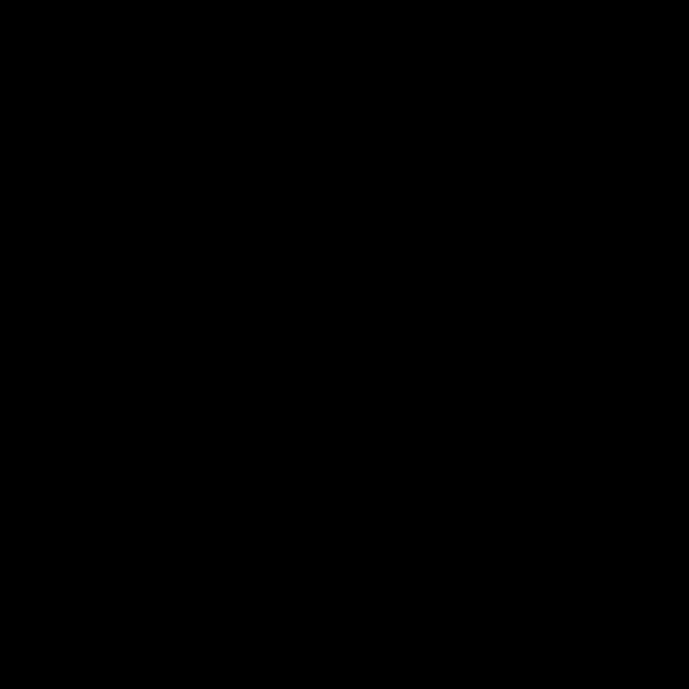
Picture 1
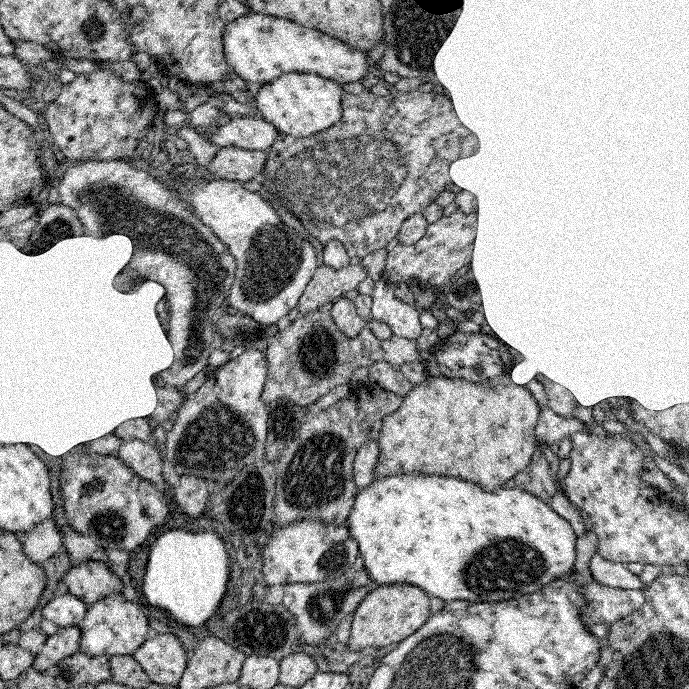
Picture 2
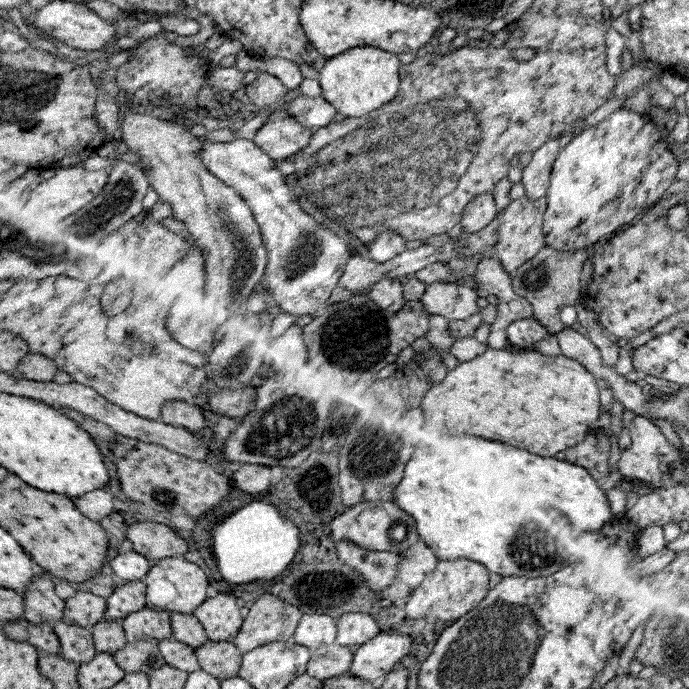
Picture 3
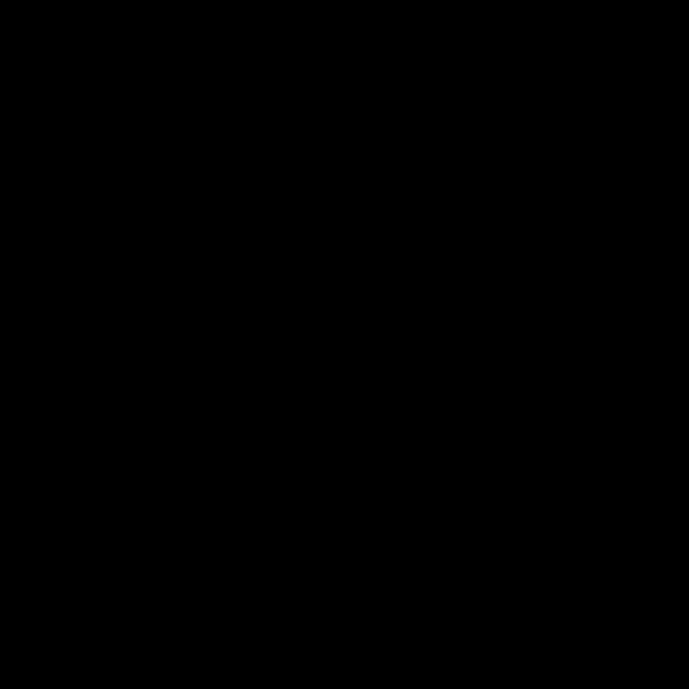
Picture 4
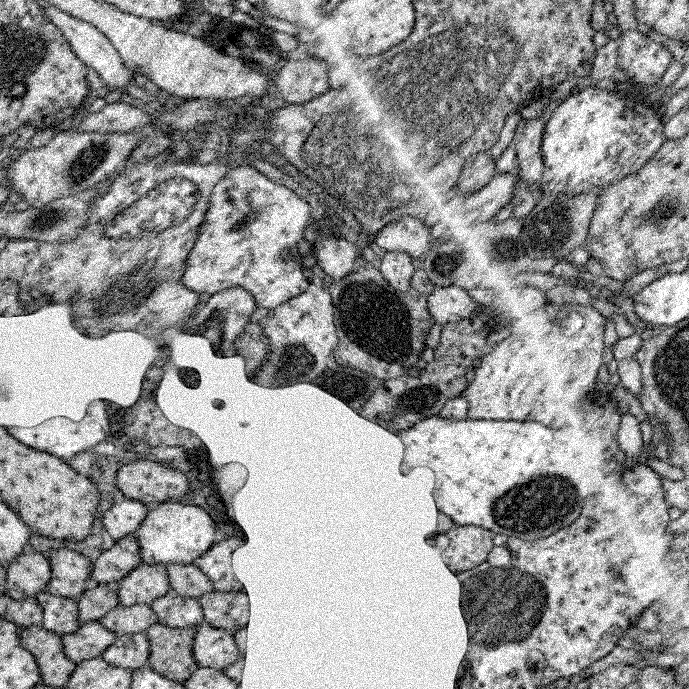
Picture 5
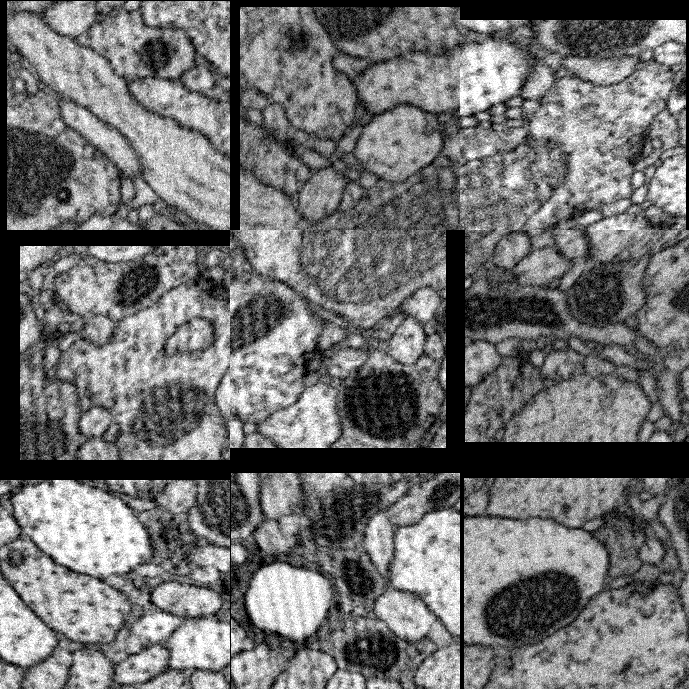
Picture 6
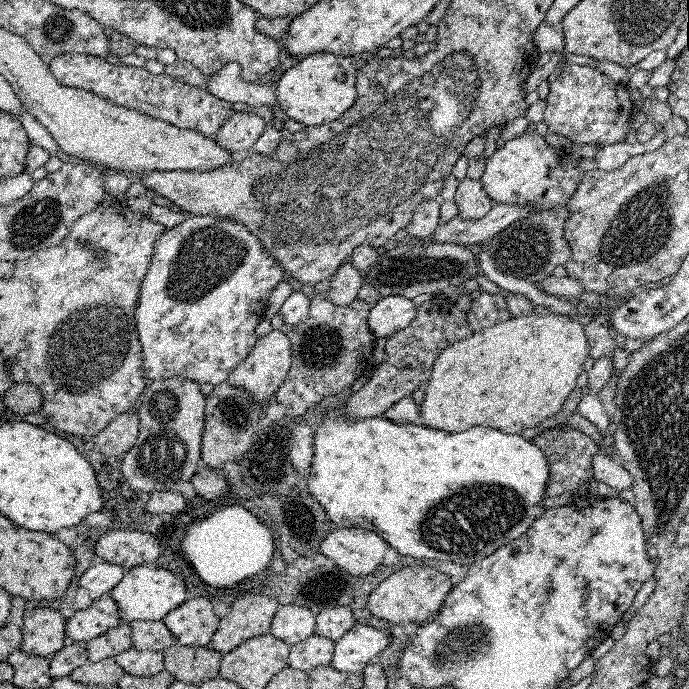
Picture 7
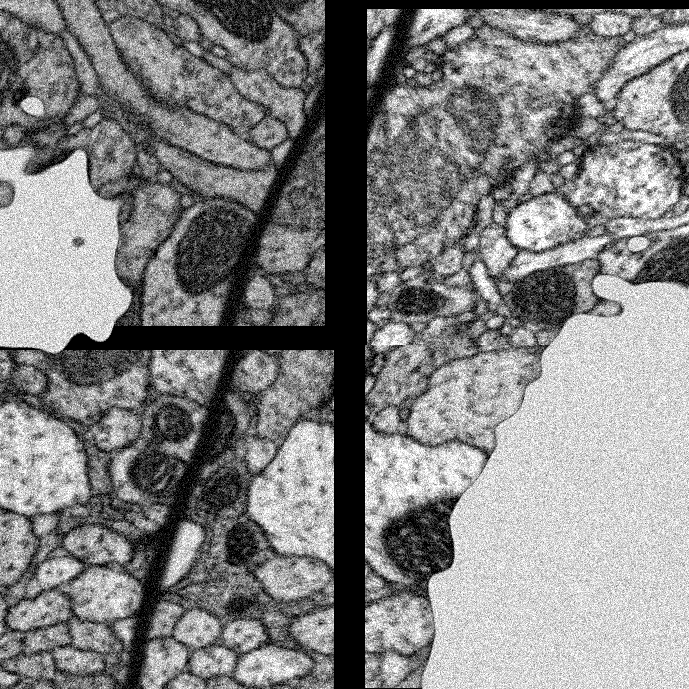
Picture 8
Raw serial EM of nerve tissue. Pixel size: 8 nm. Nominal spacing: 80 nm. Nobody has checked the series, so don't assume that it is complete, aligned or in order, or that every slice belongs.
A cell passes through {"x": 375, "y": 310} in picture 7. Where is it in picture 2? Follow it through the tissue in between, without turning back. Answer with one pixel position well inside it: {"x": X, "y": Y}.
{"x": 400, "y": 319}

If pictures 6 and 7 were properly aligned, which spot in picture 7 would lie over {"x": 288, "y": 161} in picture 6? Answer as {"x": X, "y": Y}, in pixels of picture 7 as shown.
{"x": 199, "y": 107}

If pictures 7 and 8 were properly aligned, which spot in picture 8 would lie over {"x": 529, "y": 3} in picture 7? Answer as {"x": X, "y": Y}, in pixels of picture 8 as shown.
{"x": 577, "y": 66}

